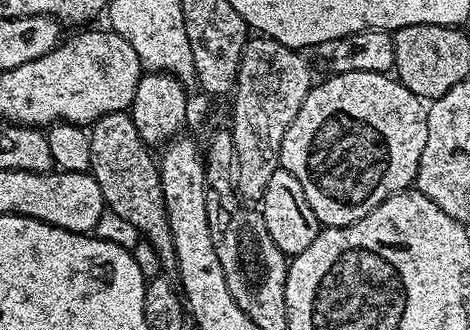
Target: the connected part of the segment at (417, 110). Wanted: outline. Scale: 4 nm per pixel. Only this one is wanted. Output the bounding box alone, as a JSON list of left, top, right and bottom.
[280,72,428,228]

